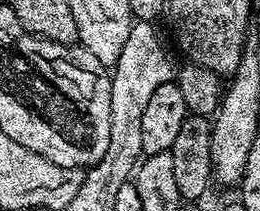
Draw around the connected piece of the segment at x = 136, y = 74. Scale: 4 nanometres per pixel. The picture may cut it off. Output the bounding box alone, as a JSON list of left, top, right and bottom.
[100,21,176,170]

